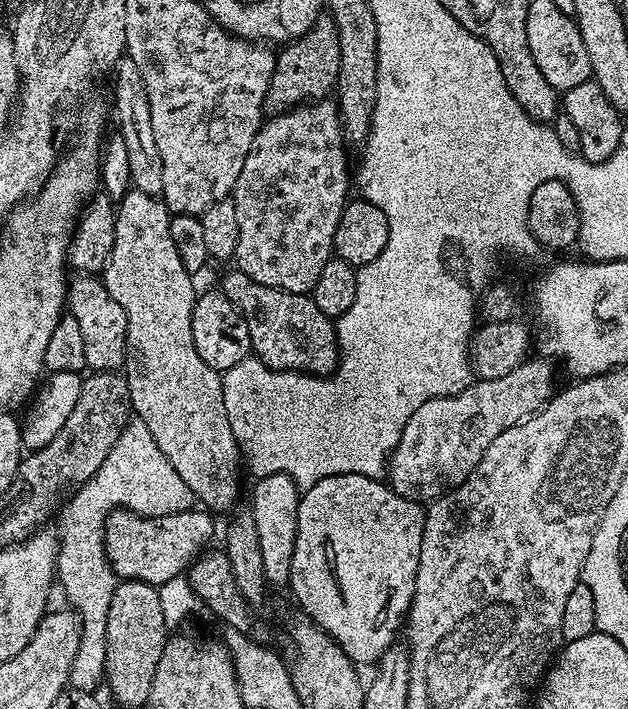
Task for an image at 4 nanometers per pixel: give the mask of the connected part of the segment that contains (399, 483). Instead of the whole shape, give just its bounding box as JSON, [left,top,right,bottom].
[386,358,552,502]

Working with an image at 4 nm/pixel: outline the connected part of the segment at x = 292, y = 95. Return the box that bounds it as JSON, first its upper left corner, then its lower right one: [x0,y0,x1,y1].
[264,15,342,114]

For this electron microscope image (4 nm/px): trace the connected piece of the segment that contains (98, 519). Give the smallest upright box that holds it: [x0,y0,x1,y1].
[56,418,194,692]

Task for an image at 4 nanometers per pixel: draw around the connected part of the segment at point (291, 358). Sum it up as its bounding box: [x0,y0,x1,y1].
[222,270,340,378]

